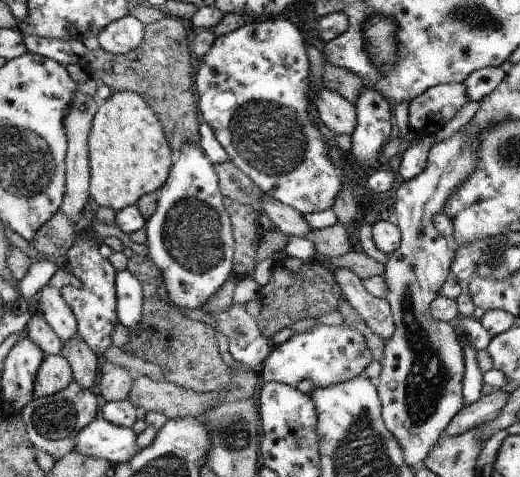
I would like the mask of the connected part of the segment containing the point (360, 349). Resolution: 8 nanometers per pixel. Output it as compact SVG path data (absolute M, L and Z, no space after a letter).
M319 324L303 333L295 332L286 343L277 344L257 372L264 383L296 386L300 381L310 379L314 387L330 387L363 374L372 359L364 337L354 327L347 324L338 327Z

